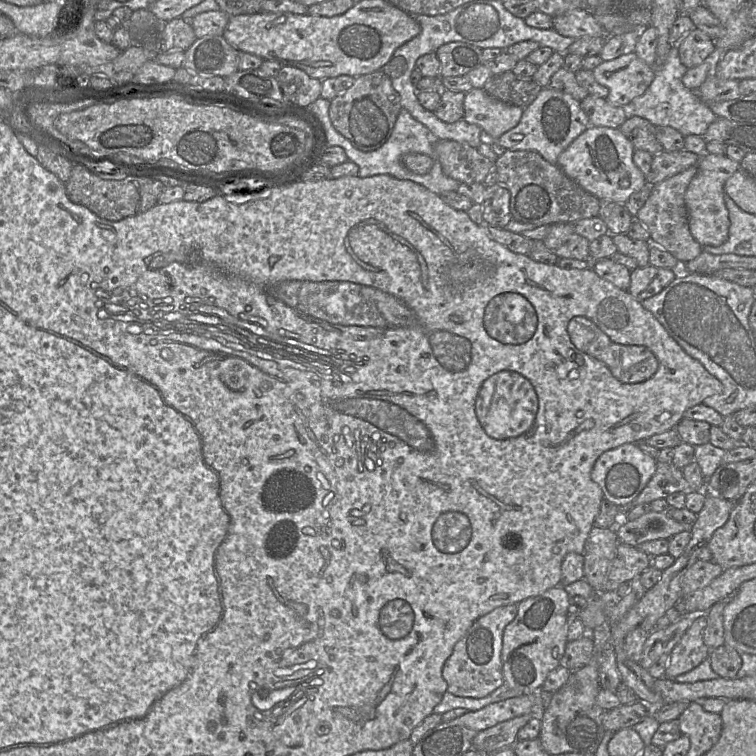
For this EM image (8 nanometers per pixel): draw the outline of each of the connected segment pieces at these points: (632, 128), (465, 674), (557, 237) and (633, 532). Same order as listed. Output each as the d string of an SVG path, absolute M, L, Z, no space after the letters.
M630 116L619 129L632 143L635 150L644 150L655 156L663 151L662 145L655 136L655 126L648 120Z
M509 604L497 607L474 621L443 665L442 676L449 693L458 697L484 698L504 684L501 661L503 631L516 614L517 604Z
M573 223L550 225L543 243L548 250L559 258L586 261L590 254L590 242L575 232Z
M651 510L637 519L620 521L615 529L620 543L638 547L647 541L670 539L682 531L690 530L691 526L674 520L666 512Z

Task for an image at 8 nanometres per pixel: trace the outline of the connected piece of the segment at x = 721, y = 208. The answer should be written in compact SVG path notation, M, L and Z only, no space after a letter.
M707 154L697 166L697 172L685 193L690 233L701 246L720 246L726 242L729 233L729 214L725 206L724 184L740 164L726 155Z

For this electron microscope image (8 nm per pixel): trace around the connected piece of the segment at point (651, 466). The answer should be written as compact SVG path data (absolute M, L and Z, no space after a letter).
M625 443L602 453L596 460L592 471L592 480L599 485L606 499L618 507L625 507L638 497L654 475L657 459L643 452L636 443Z

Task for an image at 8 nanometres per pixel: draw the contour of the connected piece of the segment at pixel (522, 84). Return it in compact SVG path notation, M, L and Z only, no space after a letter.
M513 71L491 75L483 86L490 97L522 109L535 100L541 89L532 77L517 76Z

